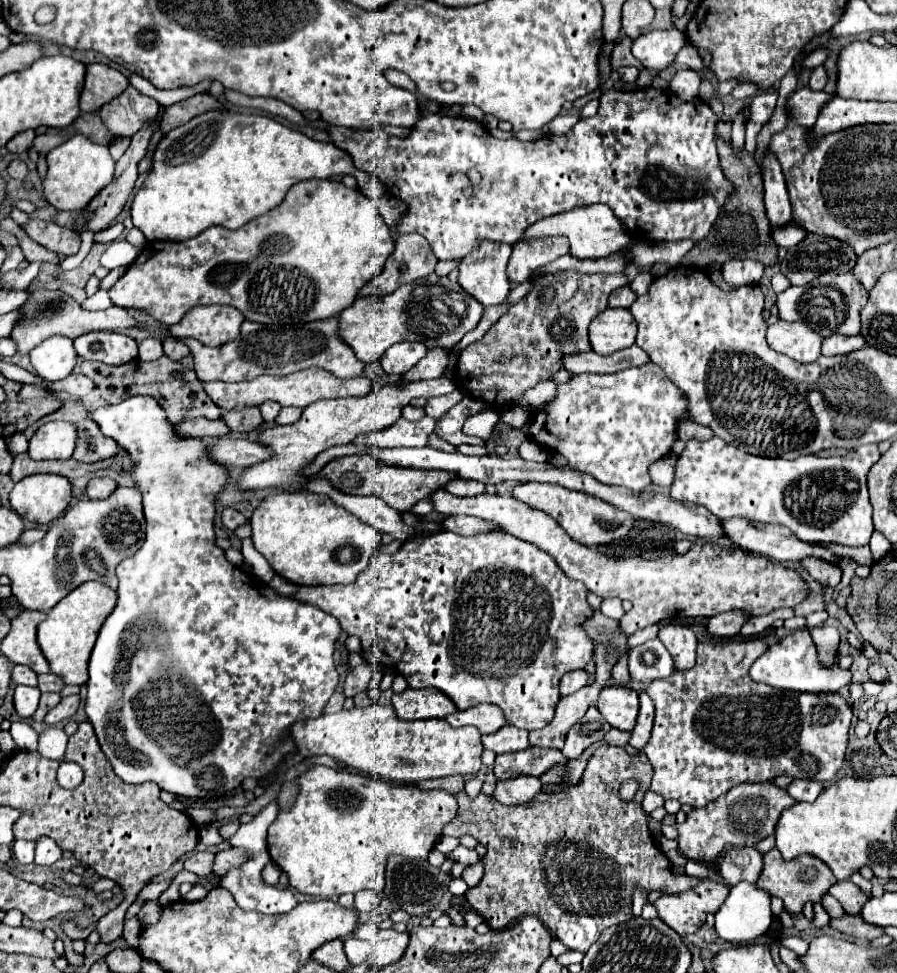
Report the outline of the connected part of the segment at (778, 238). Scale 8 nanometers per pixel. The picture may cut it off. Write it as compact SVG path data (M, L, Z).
M790 221L788 225L784 225L784 229L776 229L774 225L770 225L770 233L772 233L772 239L776 241L778 247L784 247L784 249L790 249L790 247L796 247L798 241L802 241L808 233L800 229L800 225L796 225L794 221Z

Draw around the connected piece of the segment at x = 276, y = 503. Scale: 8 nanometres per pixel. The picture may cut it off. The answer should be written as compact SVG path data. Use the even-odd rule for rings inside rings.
M310 491L276 493L264 499L252 519L252 541L272 569L296 585L336 585L352 583L366 569L370 549L380 547L380 533L334 505L326 495Z

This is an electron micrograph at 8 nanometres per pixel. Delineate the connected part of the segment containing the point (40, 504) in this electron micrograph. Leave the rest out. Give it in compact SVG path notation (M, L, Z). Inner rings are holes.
M28 475L10 491L10 507L32 523L54 521L70 503L72 487L62 475Z

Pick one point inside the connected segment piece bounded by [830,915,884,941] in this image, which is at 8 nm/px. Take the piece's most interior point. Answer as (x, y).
(854, 926)

